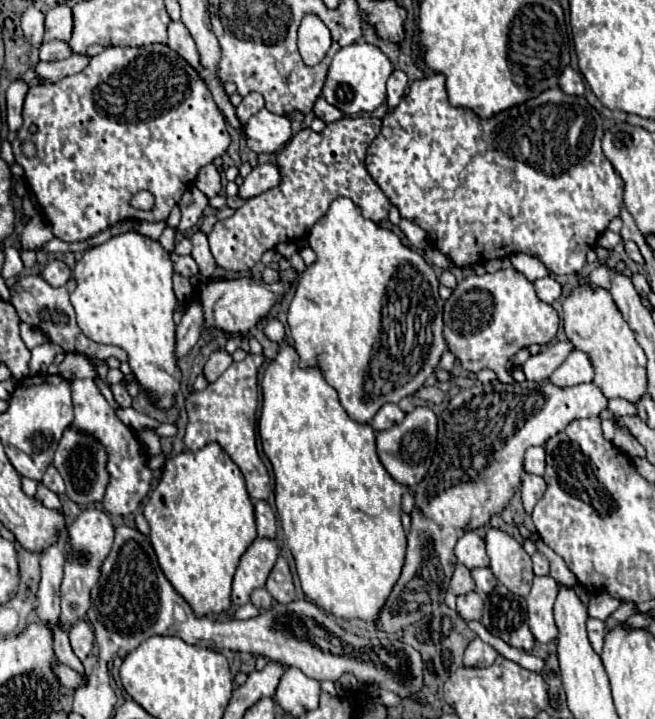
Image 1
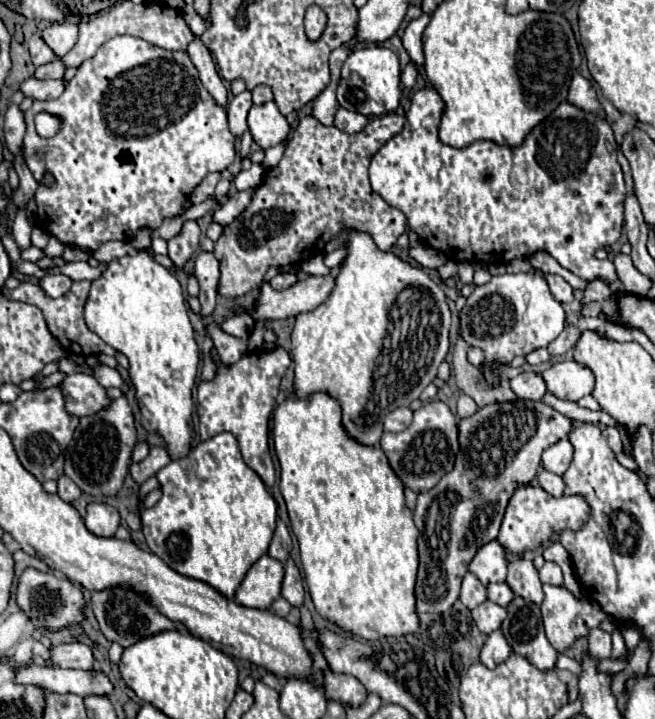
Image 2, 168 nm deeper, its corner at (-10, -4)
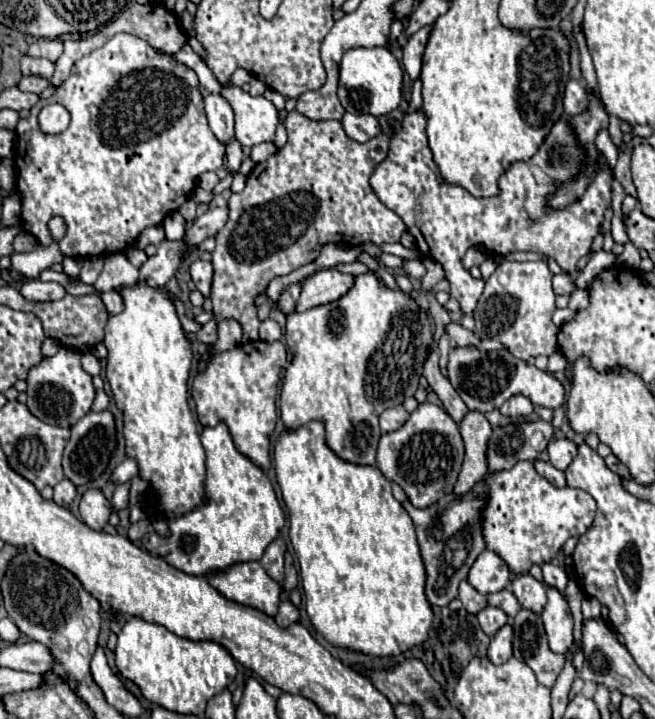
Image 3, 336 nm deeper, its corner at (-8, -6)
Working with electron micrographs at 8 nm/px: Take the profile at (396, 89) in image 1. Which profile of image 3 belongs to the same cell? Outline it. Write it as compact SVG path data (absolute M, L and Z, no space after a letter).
M424 26L420 28L416 34L412 34L404 46L404 56L402 56L402 64L404 64L404 70L406 74L416 80L420 76L420 66L422 66L422 52L424 52L424 46L426 46L426 40L428 40L428 34L430 34L430 26Z

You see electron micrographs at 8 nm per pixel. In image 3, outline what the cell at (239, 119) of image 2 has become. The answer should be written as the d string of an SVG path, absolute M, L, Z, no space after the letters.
M230 140L230 144L226 144L226 166L232 172L238 172L240 162L242 162L244 154L242 154L242 146L238 144L238 140Z

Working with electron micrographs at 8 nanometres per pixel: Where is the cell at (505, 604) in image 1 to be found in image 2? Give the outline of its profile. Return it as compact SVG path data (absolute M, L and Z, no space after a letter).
M514 598L508 606L508 618L502 622L502 632L512 650L524 656L542 672L556 668L558 652L550 646L544 634L540 608L524 598Z

